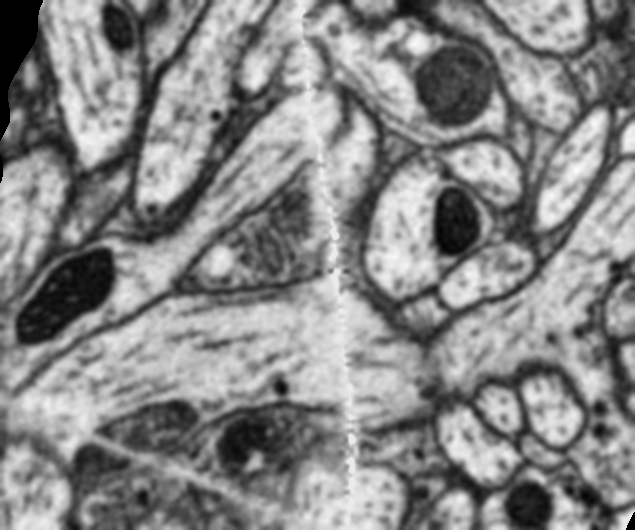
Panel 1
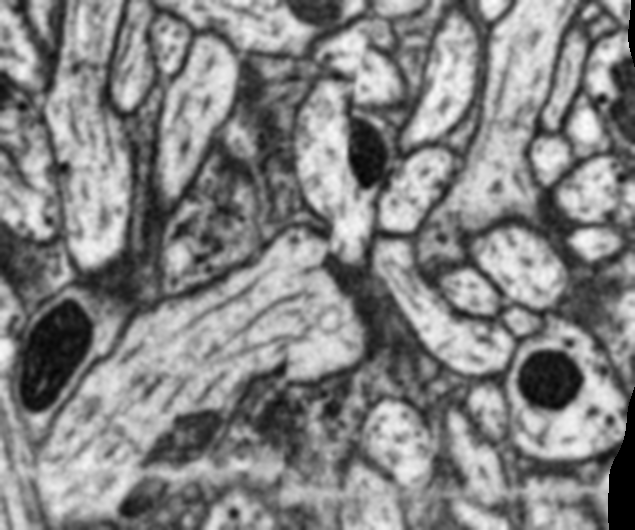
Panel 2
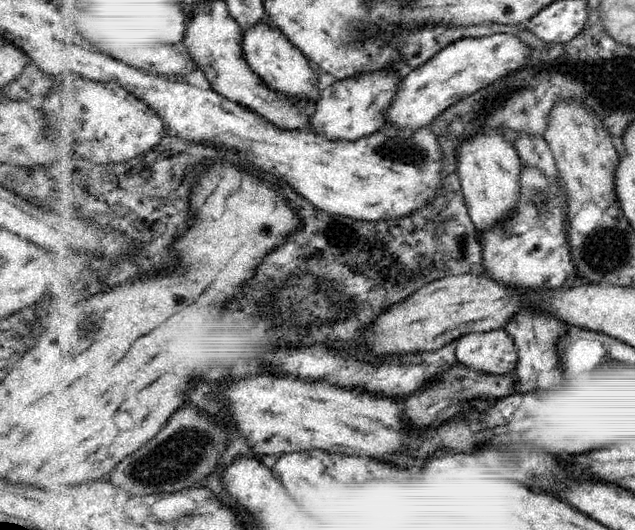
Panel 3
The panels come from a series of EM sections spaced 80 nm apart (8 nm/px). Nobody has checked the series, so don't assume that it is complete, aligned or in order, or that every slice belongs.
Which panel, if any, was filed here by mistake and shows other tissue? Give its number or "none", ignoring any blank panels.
none

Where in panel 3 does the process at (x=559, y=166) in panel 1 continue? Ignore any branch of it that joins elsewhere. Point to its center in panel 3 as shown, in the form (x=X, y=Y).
(x=458, y=70)

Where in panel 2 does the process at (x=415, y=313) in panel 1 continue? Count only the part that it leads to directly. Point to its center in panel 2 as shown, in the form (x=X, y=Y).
(x=476, y=345)

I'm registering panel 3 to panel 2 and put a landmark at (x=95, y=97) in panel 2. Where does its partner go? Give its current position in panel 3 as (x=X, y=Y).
(x=433, y=422)

